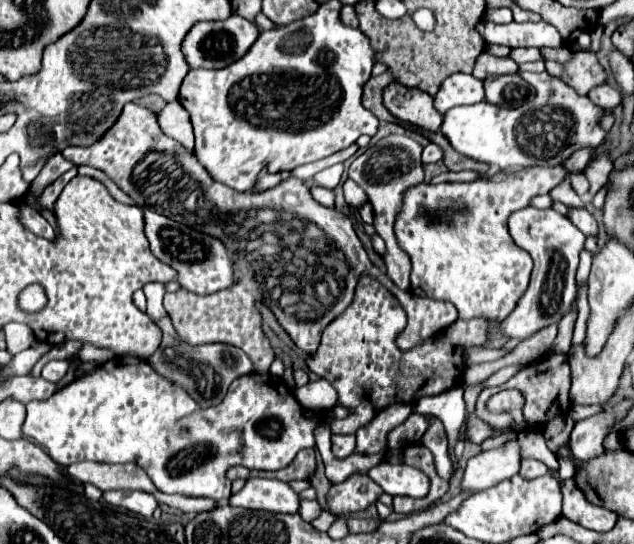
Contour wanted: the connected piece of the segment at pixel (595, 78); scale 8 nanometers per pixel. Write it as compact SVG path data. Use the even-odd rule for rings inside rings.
M572 50L568 62L564 62L564 64L546 62L546 72L564 80L580 96L586 96L592 86L606 82L606 74L604 74L602 66L598 64L596 54L584 52L584 50Z

